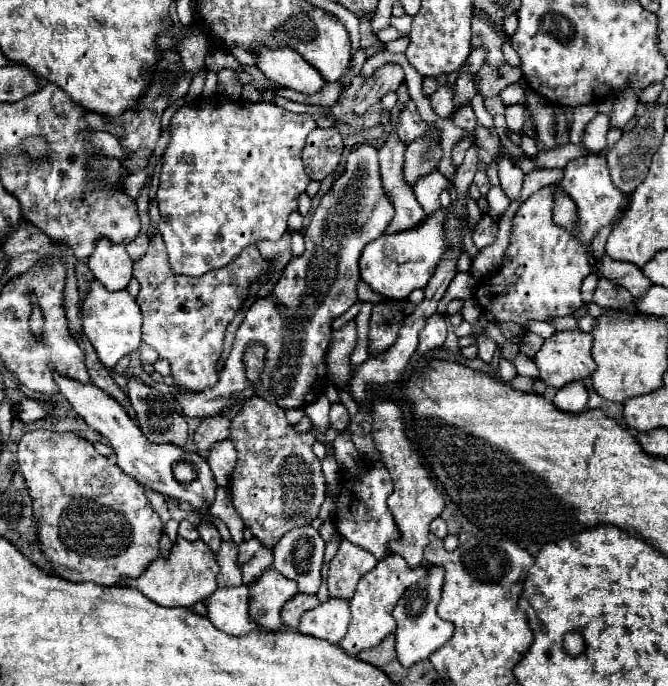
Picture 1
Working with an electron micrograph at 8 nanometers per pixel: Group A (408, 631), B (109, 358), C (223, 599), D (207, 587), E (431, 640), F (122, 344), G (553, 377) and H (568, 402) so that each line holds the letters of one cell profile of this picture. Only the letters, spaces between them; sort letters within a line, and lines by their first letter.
A E
B F
C
D
G
H

